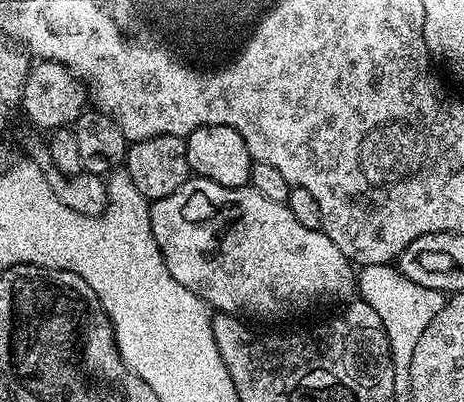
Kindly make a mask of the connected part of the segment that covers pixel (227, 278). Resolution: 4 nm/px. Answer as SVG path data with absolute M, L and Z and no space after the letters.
M193 176L175 192L171 192L171 196L163 196L156 199L150 205L149 211L151 212L151 232L155 236L155 244L159 244L159 252L163 256L163 260L167 264L167 272L171 272L171 276L175 276L175 280L179 280L179 284L183 284L183 288L195 292L195 296L203 299L205 305L214 311L240 316L245 320L253 320L249 318L266 318L269 322L281 322L284 318L289 318L292 314L297 314L300 310L307 309L308 306L321 306L324 302L341 302L340 304L345 304L354 297L354 263L345 258L343 252L339 252L339 248L335 248L335 244L331 244L331 240L325 235L325 231L322 229L303 228L303 224L299 224L299 220L295 220L295 216L291 216L286 203L267 200L267 196L259 196L259 192L255 192L250 185L227 188L223 184L215 184L206 178Z

